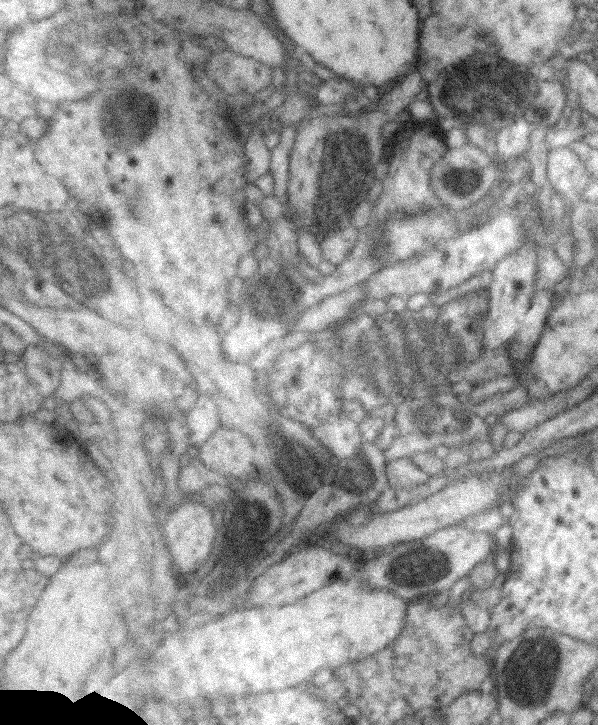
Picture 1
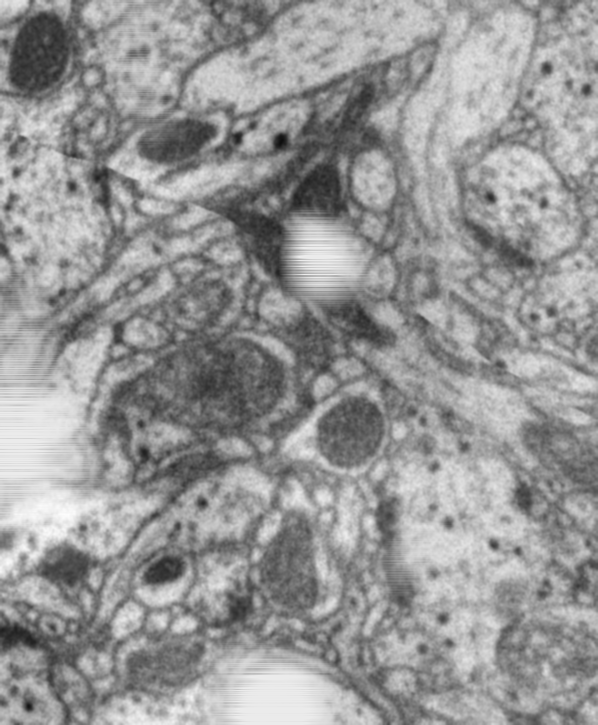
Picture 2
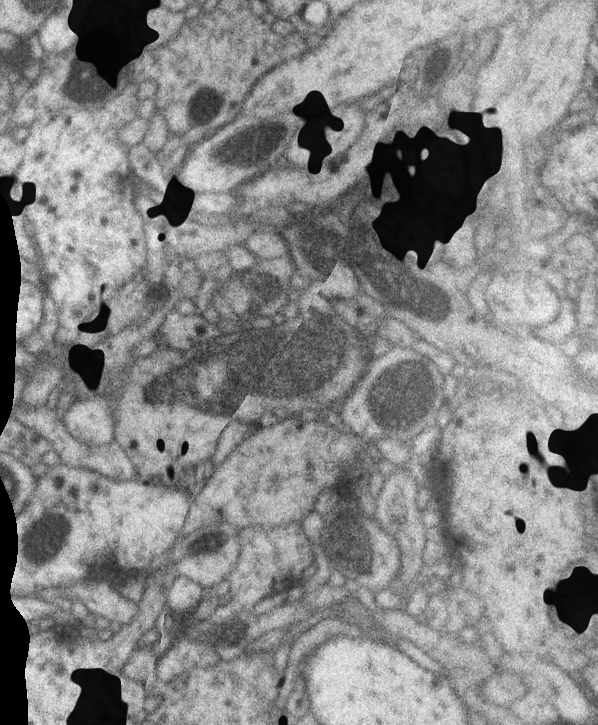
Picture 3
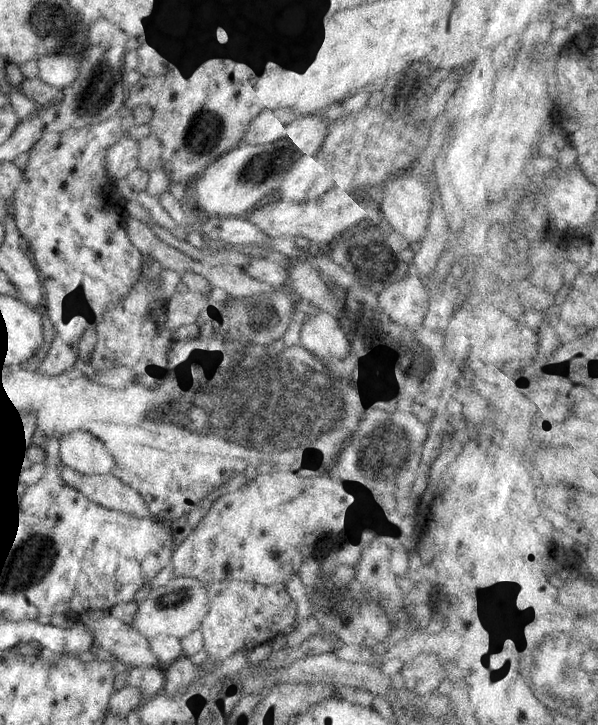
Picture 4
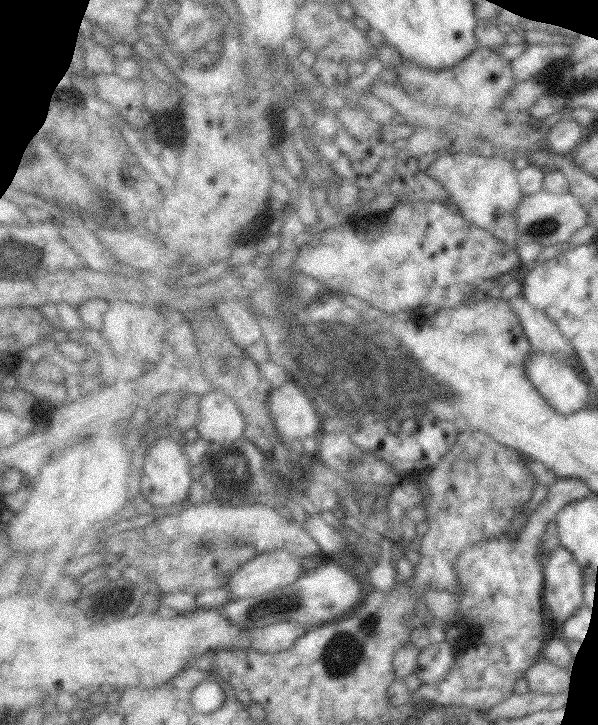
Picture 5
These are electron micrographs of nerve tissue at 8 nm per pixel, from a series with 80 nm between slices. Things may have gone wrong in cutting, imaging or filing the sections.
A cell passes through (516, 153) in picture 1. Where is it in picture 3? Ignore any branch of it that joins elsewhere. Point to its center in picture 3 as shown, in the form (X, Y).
(185, 594)

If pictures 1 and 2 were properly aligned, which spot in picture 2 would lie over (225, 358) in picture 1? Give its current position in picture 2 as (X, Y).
(390, 366)

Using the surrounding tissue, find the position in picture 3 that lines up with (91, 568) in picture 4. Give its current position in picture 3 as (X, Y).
(102, 544)

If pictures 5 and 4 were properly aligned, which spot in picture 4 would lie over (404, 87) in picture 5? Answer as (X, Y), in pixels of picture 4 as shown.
(345, 685)

